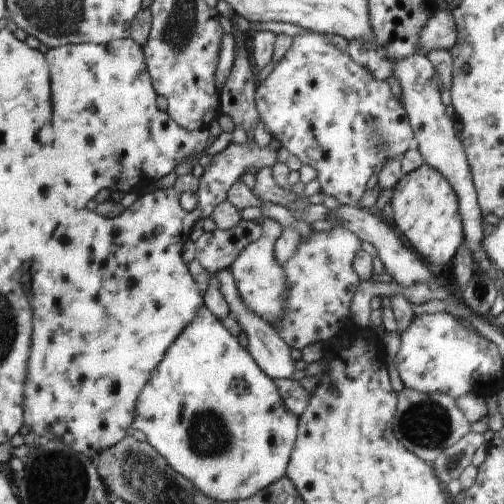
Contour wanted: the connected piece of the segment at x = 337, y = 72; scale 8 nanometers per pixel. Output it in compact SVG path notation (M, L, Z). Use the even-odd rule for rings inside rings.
M300 34L293 38L292 45L288 48L281 61L275 64L271 74L264 81L258 83L255 92L255 103L260 115L260 121L264 122L265 131L269 132L272 138L278 139L281 146L286 148L290 155L294 154L303 165L312 166L312 168L316 169L317 179L321 184L320 188L323 194L334 196L341 205L349 207L351 206L350 204L356 204L356 202L362 198L366 190L366 182L370 180L370 176L372 176L374 172L379 172L386 162L394 159L400 160L415 140L414 133L412 132L408 117L406 116L406 111L403 109L400 100L394 98L392 95L392 90L390 90L388 82L376 80L367 68L358 66L358 64L350 58L347 51L341 51L332 46L332 44L324 38L323 34Z

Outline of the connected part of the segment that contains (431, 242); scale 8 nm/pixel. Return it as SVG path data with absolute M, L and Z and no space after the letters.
M428 164L405 174L393 188L391 206L393 220L411 248L436 266L454 261L456 250L463 244L463 226L458 199L450 183Z

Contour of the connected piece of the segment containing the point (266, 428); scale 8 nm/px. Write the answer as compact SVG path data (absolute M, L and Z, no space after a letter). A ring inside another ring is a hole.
M204 305L200 306L198 314L194 316L194 322L190 322L190 326L184 328L174 344L170 344L165 358L162 358L162 362L158 364L158 370L154 372L154 378L150 378L150 386L142 390L142 398L138 398L138 422L134 422L133 428L142 431L148 439L147 444L159 456L162 456L181 478L186 478L194 484L201 494L218 502L234 502L252 498L260 490L266 489L286 475L292 448L298 436L298 416L286 409L284 400L276 389L276 384L260 370L247 348L240 346L238 338L232 336L221 321Z

